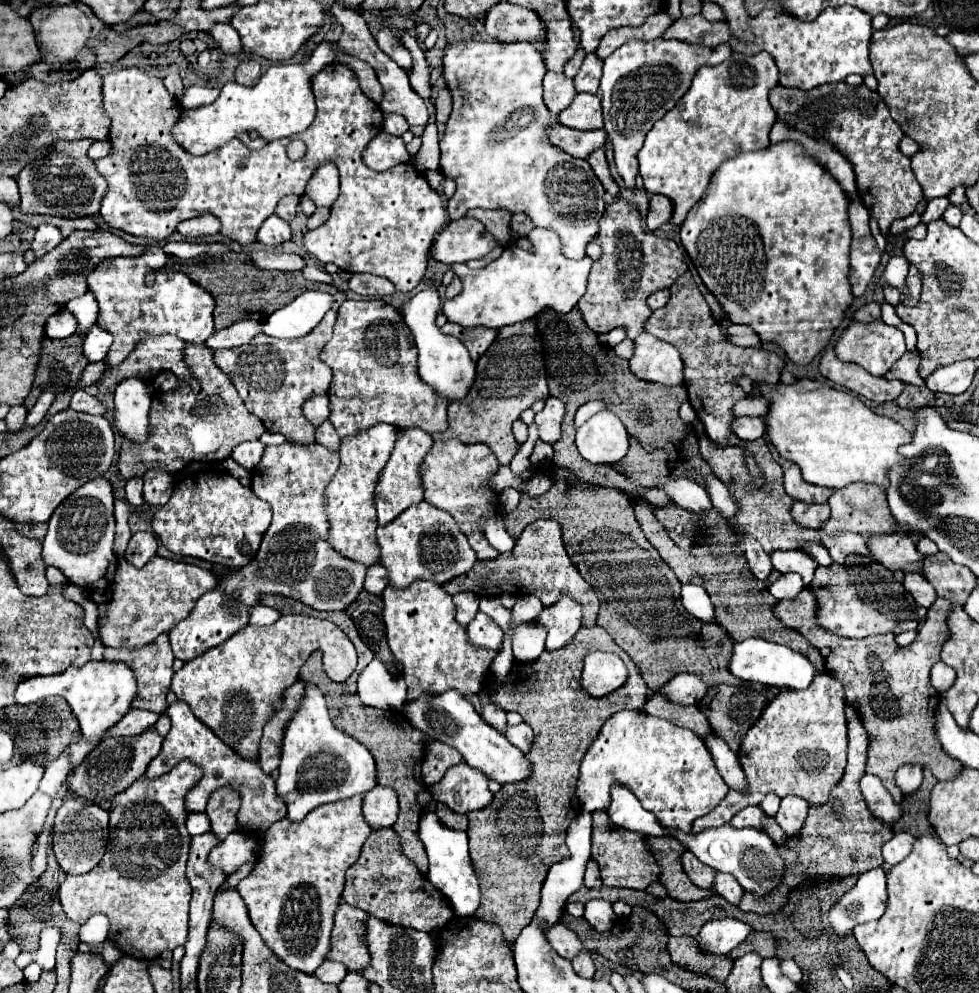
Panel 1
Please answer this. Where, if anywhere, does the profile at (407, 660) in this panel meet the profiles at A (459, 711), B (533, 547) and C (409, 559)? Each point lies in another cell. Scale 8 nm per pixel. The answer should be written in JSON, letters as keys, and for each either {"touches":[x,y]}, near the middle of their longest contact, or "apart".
{"A":{"touches":[438,692]},"B":{"touches":[445,591]},"C":{"touches":[414,582]}}

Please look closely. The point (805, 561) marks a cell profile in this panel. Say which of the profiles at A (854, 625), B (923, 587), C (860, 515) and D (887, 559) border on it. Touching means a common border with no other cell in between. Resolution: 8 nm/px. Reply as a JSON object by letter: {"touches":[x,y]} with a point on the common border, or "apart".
{"A":{"touches":[813,575]},"B":"apart","C":"apart","D":"apart"}

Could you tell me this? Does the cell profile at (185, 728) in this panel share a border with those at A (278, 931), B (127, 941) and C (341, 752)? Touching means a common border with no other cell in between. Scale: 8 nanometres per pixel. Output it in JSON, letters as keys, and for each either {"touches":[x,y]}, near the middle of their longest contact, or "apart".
{"A":{"touches":[272,824]},"B":{"touches":[190,788]},"C":{"touches":[280,799]}}

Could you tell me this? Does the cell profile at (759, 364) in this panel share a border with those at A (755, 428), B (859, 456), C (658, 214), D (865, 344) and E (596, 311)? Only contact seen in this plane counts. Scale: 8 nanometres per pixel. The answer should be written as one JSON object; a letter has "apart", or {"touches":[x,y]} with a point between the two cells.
{"A":{"touches":[733,431]},"B":{"touches":[767,385]},"C":"apart","D":"apart","E":{"touches":[645,320]}}

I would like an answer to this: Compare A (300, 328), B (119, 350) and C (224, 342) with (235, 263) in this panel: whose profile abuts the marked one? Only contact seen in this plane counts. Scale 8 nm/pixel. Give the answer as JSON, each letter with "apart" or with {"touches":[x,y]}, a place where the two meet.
{"A":{"touches":[292,300]},"B":{"touches":[212,297]},"C":{"touches":[237,321]}}

